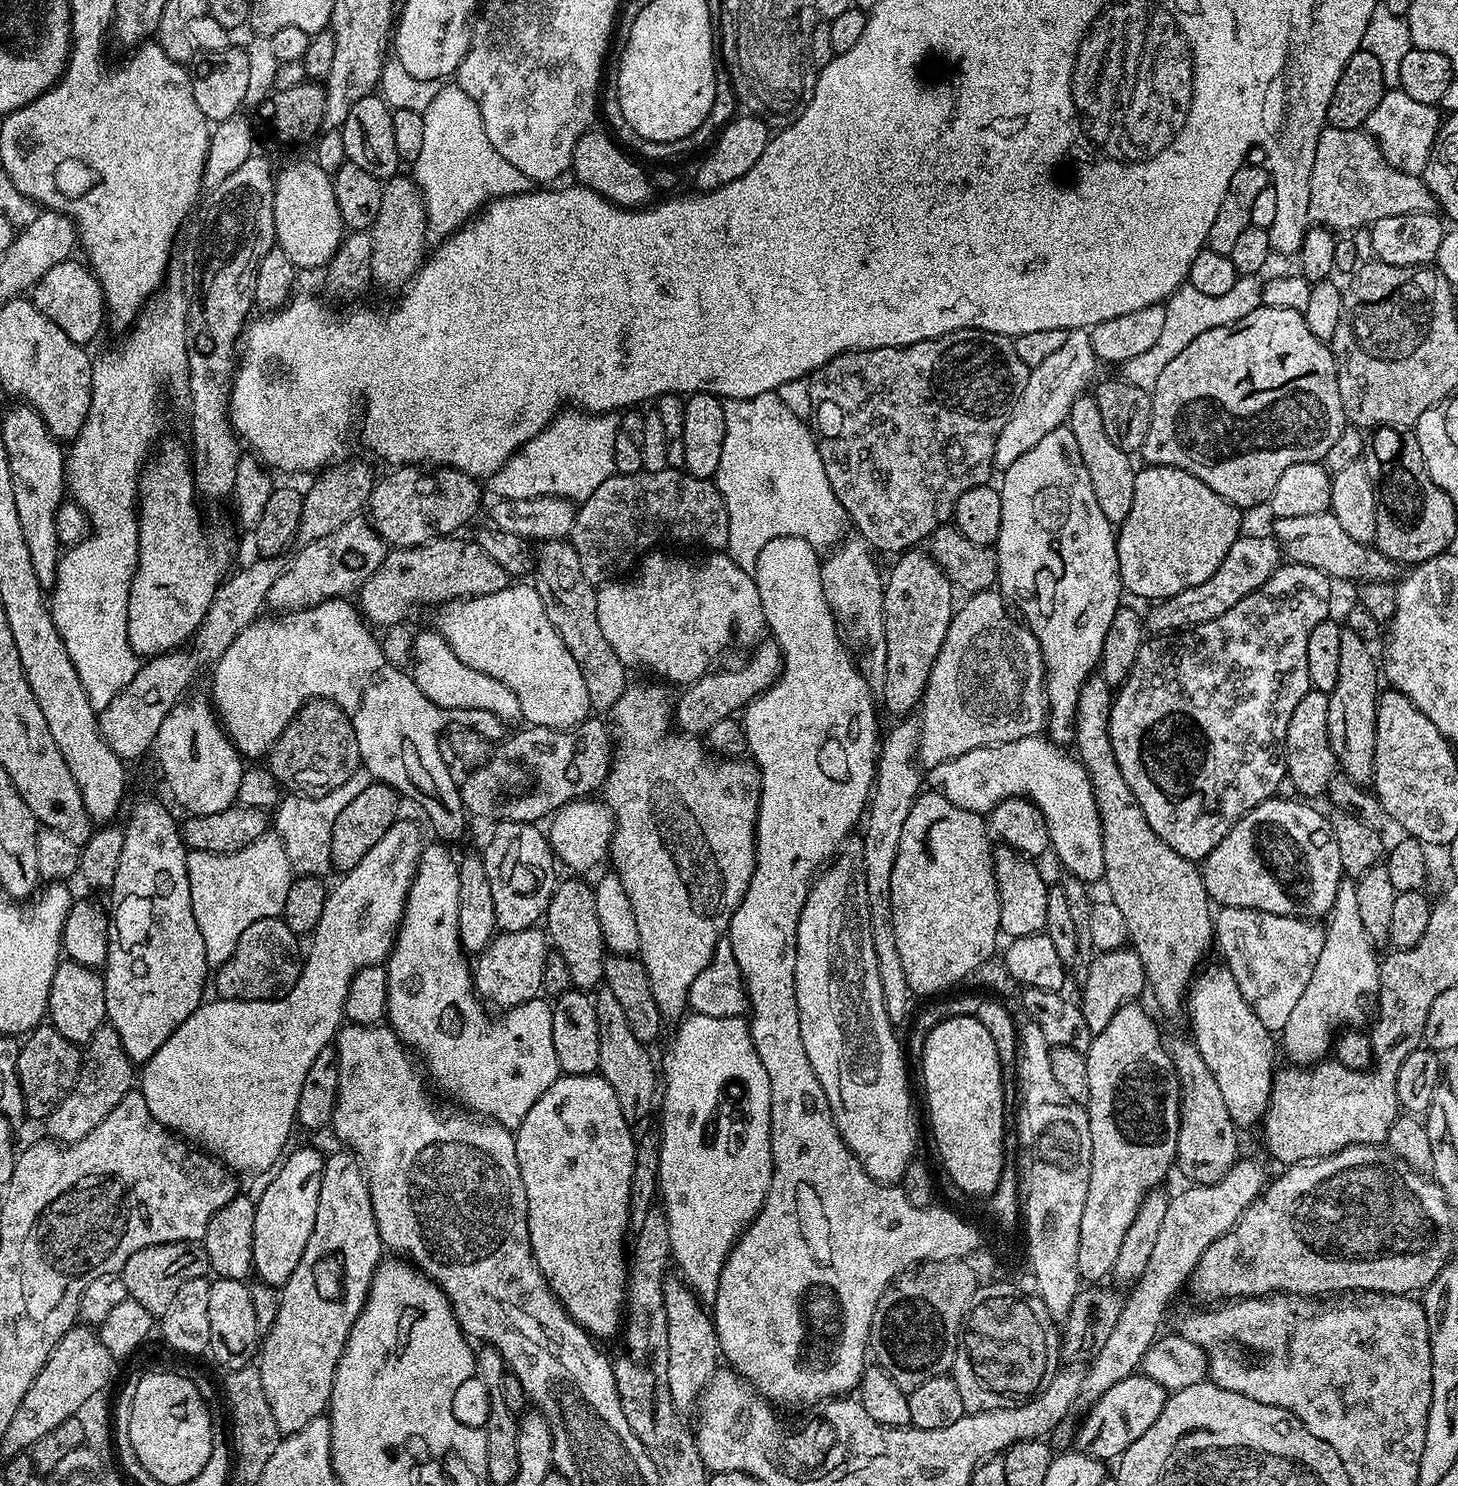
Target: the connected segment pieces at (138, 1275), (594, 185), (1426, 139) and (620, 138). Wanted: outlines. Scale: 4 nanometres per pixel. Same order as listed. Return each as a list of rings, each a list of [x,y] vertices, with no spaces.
[[[181,1242],[153,1244],[150,1248],[130,1254],[122,1275],[129,1297],[137,1300],[147,1312],[155,1313],[172,1301],[172,1295],[183,1284],[191,1280],[205,1279],[209,1272],[208,1256],[204,1253],[203,1247],[196,1242]]]
[[[589,130],[581,136],[574,146],[571,175],[576,175],[581,185],[594,190],[599,196],[605,196],[612,204],[622,208],[639,208],[647,205],[650,193],[649,173],[640,169],[631,160],[629,153],[607,131]]]
[[[1388,90],[1385,91],[1382,102],[1374,106],[1374,114],[1370,114],[1366,131],[1376,139],[1376,145],[1382,150],[1388,163],[1406,174],[1420,176],[1430,158],[1430,150],[1441,123],[1442,116],[1437,105],[1417,102],[1410,98],[1410,94],[1399,90]]]
[[[718,62],[715,66],[714,106],[711,108],[710,114],[707,116],[702,126],[700,126],[694,134],[688,135],[686,138],[675,140],[674,142],[650,142],[649,139],[644,139],[640,134],[635,133],[630,127],[630,122],[626,121],[626,118],[622,116],[621,104],[618,102],[617,98],[617,67],[609,67],[605,71],[604,78],[605,80],[602,84],[602,93],[600,96],[600,110],[602,118],[604,116],[609,125],[606,126],[613,132],[615,139],[623,147],[631,151],[636,150],[646,158],[658,160],[654,162],[666,162],[669,161],[666,159],[672,158],[682,152],[690,152],[705,143],[706,146],[717,135],[717,132],[721,131],[728,121],[735,117],[738,110],[738,101],[736,99],[736,92],[733,90],[732,79],[723,63]]]

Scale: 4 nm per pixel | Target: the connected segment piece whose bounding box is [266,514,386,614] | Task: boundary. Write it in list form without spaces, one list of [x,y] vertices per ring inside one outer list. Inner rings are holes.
[[[360,514],[352,516],[345,524],[338,526],[334,534],[304,544],[301,552],[287,561],[284,572],[270,588],[267,607],[287,614],[298,608],[311,608],[326,600],[347,597],[361,588],[372,577],[374,570],[382,566],[386,555],[384,537],[362,517]]]

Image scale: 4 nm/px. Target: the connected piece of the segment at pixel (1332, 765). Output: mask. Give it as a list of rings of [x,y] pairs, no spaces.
[[[1310,690],[1306,694],[1306,698],[1302,698],[1302,702],[1298,702],[1298,706],[1294,709],[1294,714],[1290,714],[1290,726],[1286,726],[1286,738],[1284,739],[1284,766],[1286,769],[1287,779],[1292,780],[1292,784],[1297,788],[1299,795],[1304,798],[1312,798],[1308,796],[1320,796],[1323,797],[1328,790],[1328,783],[1330,782],[1330,778],[1336,775],[1338,771],[1338,765],[1336,762],[1336,755],[1334,754],[1334,750],[1330,746],[1330,734],[1328,733],[1328,719],[1330,718],[1330,702],[1328,701],[1329,693],[1327,692],[1317,692],[1315,690]]]

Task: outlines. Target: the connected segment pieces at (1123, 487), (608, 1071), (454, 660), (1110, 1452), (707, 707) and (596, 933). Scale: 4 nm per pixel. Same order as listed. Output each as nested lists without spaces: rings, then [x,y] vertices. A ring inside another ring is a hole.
[[[1085,394],[1077,398],[1074,406],[1070,406],[1066,427],[1074,434],[1078,450],[1082,450],[1082,462],[1086,462],[1086,470],[1090,470],[1090,486],[1094,486],[1094,499],[1098,501],[1102,514],[1106,514],[1106,518],[1114,526],[1126,522],[1126,514],[1130,514],[1130,506],[1134,503],[1134,478],[1137,469],[1132,468],[1133,457],[1110,442],[1095,395]]]
[[[607,986],[601,987],[594,996],[596,1002],[596,1013],[598,1014],[598,1046],[599,1075],[614,1090],[618,1098],[618,1106],[622,1114],[629,1118],[644,1116],[652,1108],[652,1099],[658,1096],[658,1068],[652,1065],[652,1056],[649,1049],[634,1038],[634,1030],[630,1030],[630,1022],[626,1022],[626,1014],[618,998]]]
[[[435,630],[415,633],[412,642],[412,658],[410,661],[410,675],[417,686],[438,706],[445,710],[449,708],[469,708],[470,710],[490,710],[490,714],[498,714],[505,722],[521,719],[518,698],[502,682],[466,666],[450,650],[444,637]]]
[[[1133,1374],[1122,1382],[1110,1386],[1104,1394],[1091,1401],[1088,1413],[1076,1432],[1075,1447],[1087,1456],[1093,1456],[1101,1462],[1115,1461],[1128,1449],[1130,1442],[1138,1442],[1154,1422],[1158,1422],[1158,1414],[1162,1414],[1164,1403],[1170,1392],[1158,1382],[1143,1374]]]
[[[765,639],[765,644],[760,644],[752,652],[748,664],[736,668],[733,672],[707,672],[693,684],[687,685],[684,692],[674,704],[674,724],[681,733],[703,737],[719,719],[726,719],[739,713],[747,704],[762,695],[770,685],[780,676],[782,657],[780,648],[775,640]]]
[[[584,878],[561,879],[548,903],[546,935],[551,947],[565,959],[571,987],[576,990],[596,990],[604,979],[606,949],[602,938],[602,926],[598,926],[598,910],[594,906],[594,888]]]

